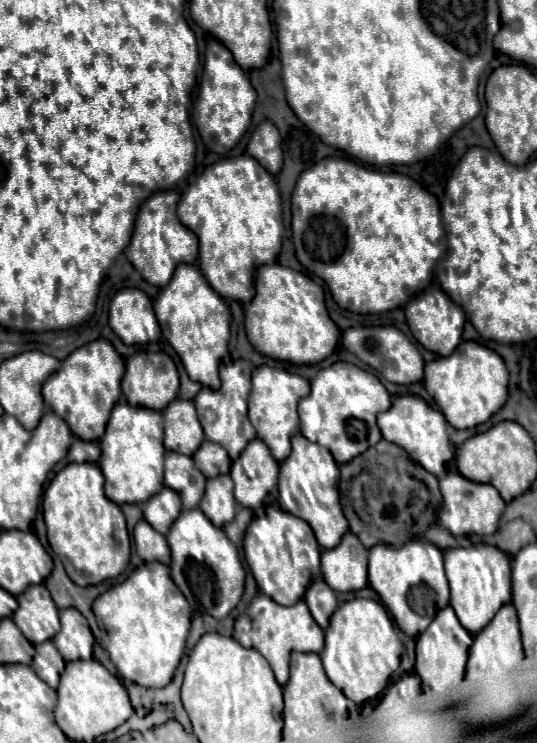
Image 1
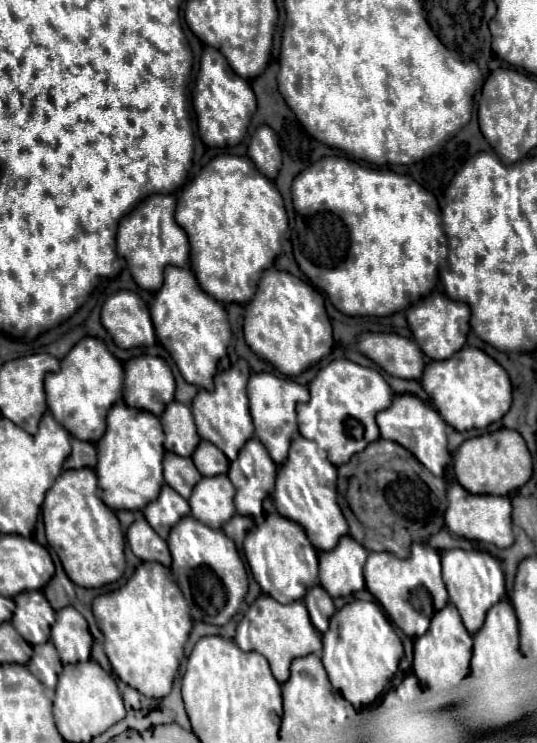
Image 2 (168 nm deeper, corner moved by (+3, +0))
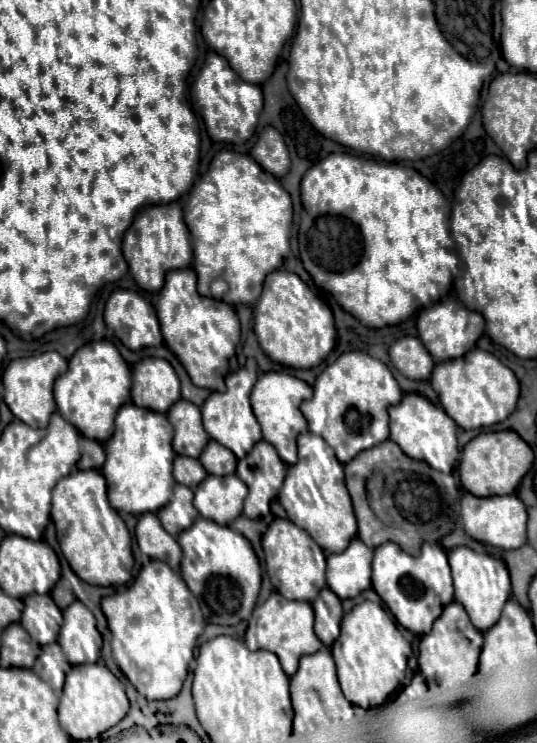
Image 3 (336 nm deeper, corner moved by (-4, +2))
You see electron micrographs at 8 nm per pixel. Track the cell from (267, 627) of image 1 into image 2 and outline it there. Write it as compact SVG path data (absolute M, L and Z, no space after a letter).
M259 595L253 601L253 605L249 607L245 617L251 623L249 637L251 637L253 651L261 653L269 661L271 671L279 683L285 683L289 679L287 669L289 669L293 659L305 657L309 653L315 653L321 649L321 633L317 633L317 629L311 625L309 613L303 605L303 601L283 605L269 595Z

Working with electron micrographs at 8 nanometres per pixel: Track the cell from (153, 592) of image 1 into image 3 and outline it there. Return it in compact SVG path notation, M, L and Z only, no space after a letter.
M150 561L124 593L102 599L102 613L112 631L112 657L138 693L148 701L176 697L188 675L196 639L204 631L200 605L180 573L162 561Z

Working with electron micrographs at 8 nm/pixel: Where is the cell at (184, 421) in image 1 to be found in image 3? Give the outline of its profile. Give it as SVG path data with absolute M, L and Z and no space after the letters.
M180 399L170 407L168 421L174 427L174 451L178 455L198 457L210 439L202 427L200 409L194 403Z

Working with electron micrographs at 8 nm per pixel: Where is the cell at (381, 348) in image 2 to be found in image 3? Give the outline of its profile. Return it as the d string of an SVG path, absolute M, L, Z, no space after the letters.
M400 337L388 349L392 365L408 379L430 379L434 359L428 355L426 347L418 337Z

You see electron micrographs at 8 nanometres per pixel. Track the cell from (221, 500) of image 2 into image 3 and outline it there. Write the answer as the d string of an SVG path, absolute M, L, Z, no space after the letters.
M208 475L194 493L194 507L208 521L228 525L242 513L248 489L236 475Z

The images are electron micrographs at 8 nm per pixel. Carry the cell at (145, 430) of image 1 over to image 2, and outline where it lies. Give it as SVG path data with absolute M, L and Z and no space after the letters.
M125 403L113 405L107 415L107 431L97 441L99 463L95 473L99 477L99 497L109 509L119 511L143 511L163 485L163 429L161 421L153 413L131 409Z

